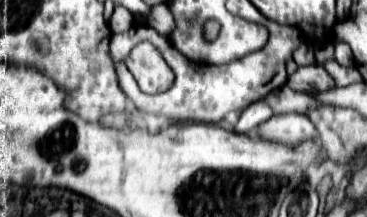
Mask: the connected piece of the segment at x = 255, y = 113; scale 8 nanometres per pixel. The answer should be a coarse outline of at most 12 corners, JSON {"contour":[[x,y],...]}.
{"contour":[[266,102],[250,104],[242,112],[236,132],[258,128],[272,116]]}

